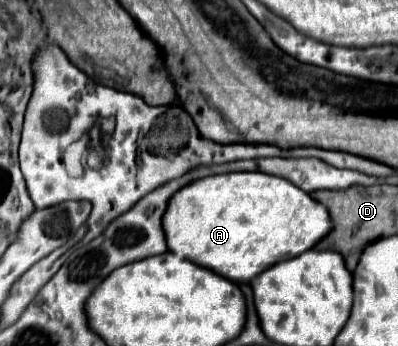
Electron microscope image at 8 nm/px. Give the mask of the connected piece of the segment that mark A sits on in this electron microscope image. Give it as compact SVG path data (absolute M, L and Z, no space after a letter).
M261 171L225 173L199 179L193 185L189 183L177 195L173 195L163 215L163 229L167 235L169 251L175 255L207 267L235 283L251 283L265 269L313 249L325 235L329 235L329 227L333 227L333 223L329 223L327 213L329 211L325 211L321 203L317 203L305 191L297 189L287 179Z

